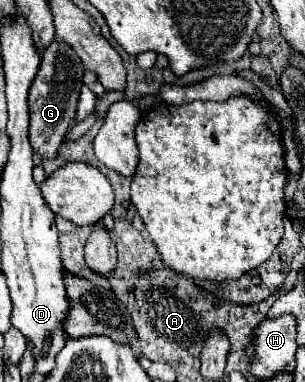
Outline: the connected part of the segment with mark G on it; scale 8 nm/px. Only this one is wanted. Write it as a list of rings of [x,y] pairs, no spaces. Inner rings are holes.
[[[52,42],[42,52],[40,70],[30,86],[28,94],[28,110],[30,110],[30,144],[34,146],[34,154],[40,154],[44,160],[54,160],[58,148],[62,146],[68,128],[76,116],[76,102],[82,88],[84,66],[74,54],[74,50],[64,42]]]

